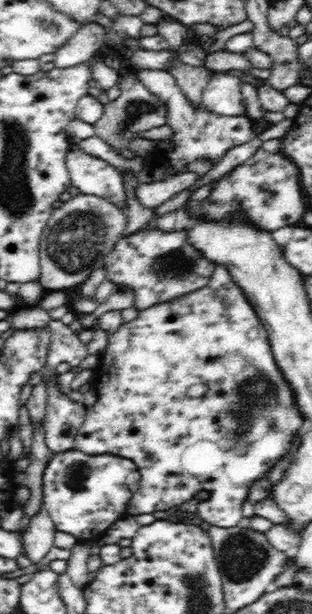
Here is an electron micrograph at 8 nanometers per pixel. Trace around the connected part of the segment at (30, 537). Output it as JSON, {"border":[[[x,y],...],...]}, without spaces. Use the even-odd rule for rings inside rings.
{"border":[[[45,507],[38,510],[30,520],[27,529],[21,532],[23,554],[31,563],[37,564],[54,547],[54,537],[57,531]]]}

